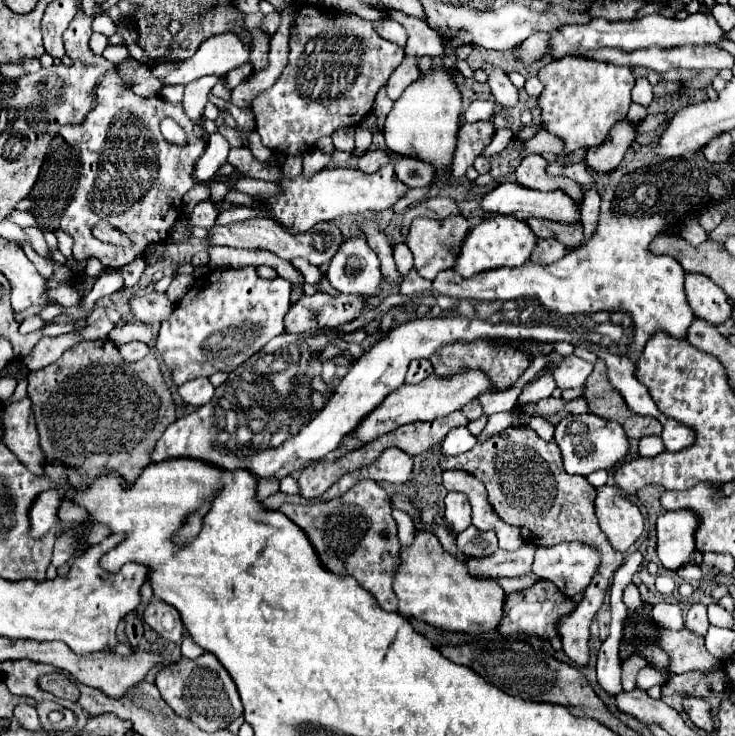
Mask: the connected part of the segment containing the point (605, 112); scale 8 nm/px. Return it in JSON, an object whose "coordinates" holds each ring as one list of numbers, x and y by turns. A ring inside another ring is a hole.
{"coordinates":[[575,56,549,62,537,72,537,76,545,86,539,96,543,128,563,140,565,154,579,148,599,146,607,138,613,124,627,116,631,88,635,84,635,76,629,66,615,66,609,62]]}

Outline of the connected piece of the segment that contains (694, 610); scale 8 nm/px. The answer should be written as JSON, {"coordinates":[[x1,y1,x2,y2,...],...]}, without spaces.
{"coordinates":[[691,604,691,608,687,610,685,616,685,626,689,630,693,630,699,636,707,634,709,628,709,618,707,618,707,606,705,604]]}

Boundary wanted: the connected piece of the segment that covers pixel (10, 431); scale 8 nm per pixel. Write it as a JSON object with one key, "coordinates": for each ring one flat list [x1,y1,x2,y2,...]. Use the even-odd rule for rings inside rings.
{"coordinates":[[29,396,5,408,3,426,5,426,5,434,3,434,5,446,29,468,29,472,41,476,45,454,39,448,33,402,29,402]]}

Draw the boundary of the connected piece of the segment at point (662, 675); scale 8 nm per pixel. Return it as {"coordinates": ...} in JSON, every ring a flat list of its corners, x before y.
{"coordinates":[[645,666,639,676,637,676,637,688,643,688,643,690,649,690,651,686,655,684,665,684,667,680,667,672,665,670,657,670,655,666]]}

